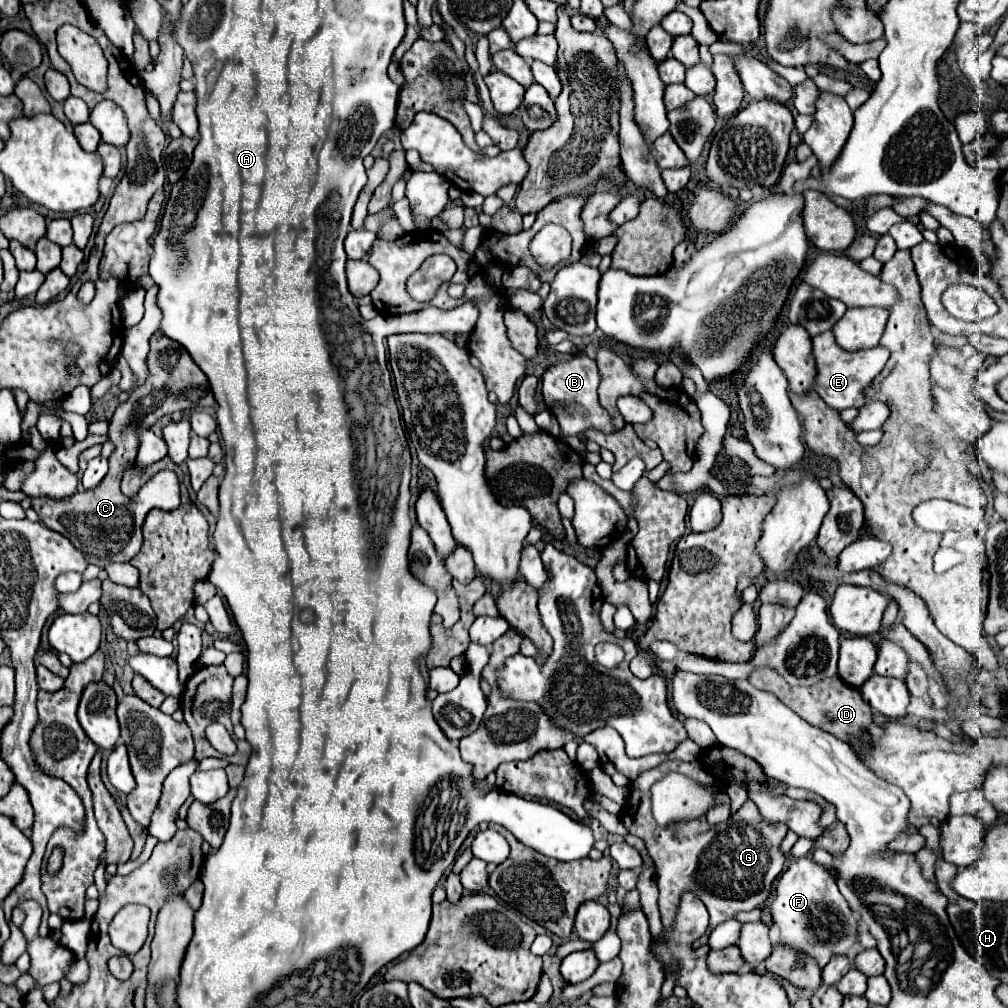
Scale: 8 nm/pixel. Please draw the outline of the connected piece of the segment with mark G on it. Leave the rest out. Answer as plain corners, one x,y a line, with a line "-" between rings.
664,761
662,765
642,773
636,781
630,783
630,795
620,813
620,819
628,829
628,833
640,837
646,843
648,855
656,865
656,885
660,889
658,907
660,907
664,927
672,925
672,919
676,915
676,905
684,891
692,891
702,899
702,903
710,913
710,927
698,941
692,944
692,949
698,949
704,943
708,943
710,931
718,923
732,919
734,913
738,911
752,911
768,899
772,881
784,869
786,857
780,851
780,843
788,833
788,825
766,821
760,815
758,807
748,799
734,815
730,815
730,819
718,825
710,825
702,815
698,819
692,819
690,823
672,823
660,827
652,817
650,787
672,771
690,775
690,779
698,781
700,785
714,783
714,775
710,775
700,761
692,761
692,763

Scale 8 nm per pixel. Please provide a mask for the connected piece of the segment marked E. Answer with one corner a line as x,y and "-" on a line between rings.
826,331
822,335
812,337
812,355
816,359
814,391
834,409
848,409
848,407
860,409
866,403
864,389
884,369
890,351
886,347
878,345
872,349
862,349
862,351
850,353
850,351
844,351
842,347
836,345
832,331

